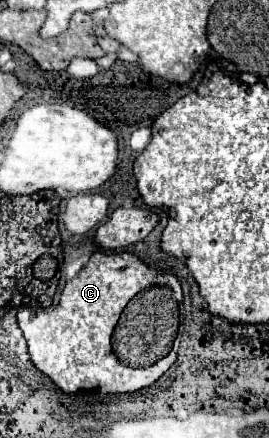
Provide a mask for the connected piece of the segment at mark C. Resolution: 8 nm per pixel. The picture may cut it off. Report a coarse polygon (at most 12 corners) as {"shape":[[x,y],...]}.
{"shape":[[94,252],[56,308],[18,312],[32,364],[66,394],[126,394],[176,360],[110,346],[156,272]]}

